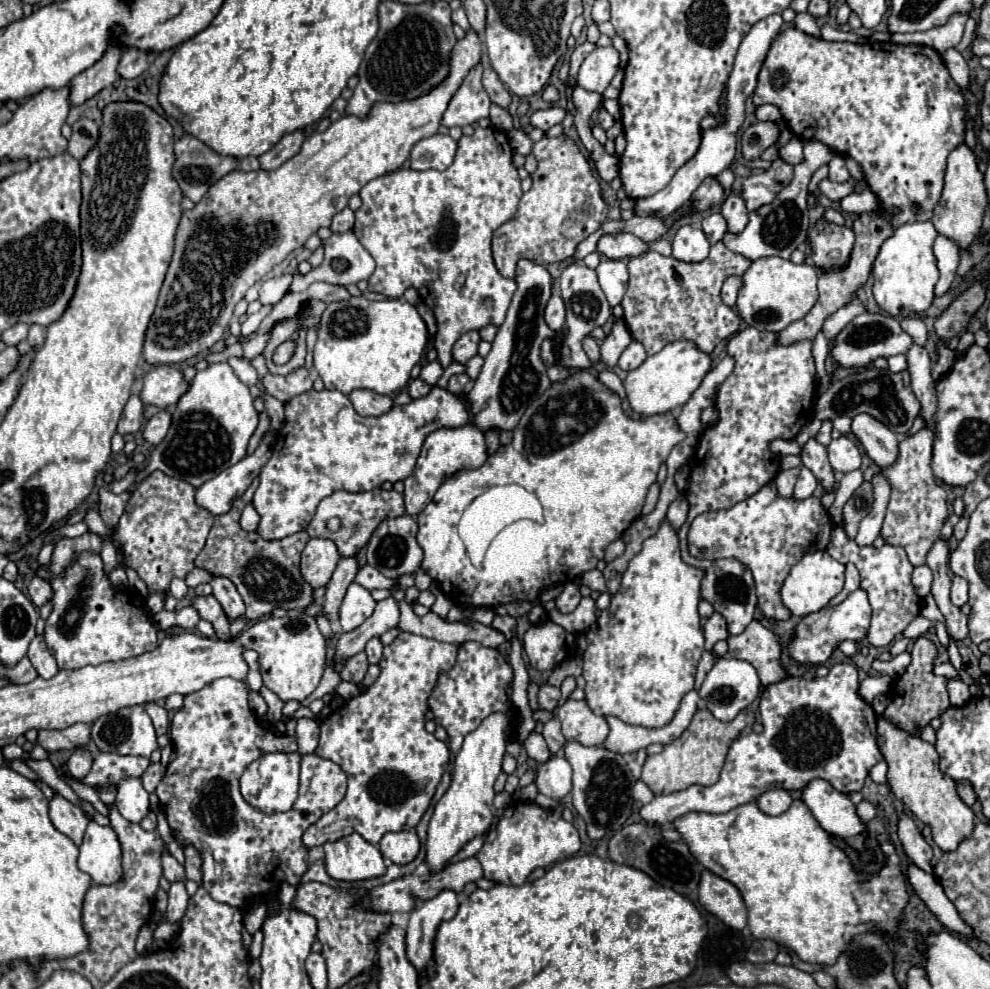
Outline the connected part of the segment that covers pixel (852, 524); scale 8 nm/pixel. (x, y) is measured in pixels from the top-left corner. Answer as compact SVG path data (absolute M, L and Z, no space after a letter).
M863 481L861 487L855 489L851 499L843 507L843 529L847 537L855 539L859 521L871 511L871 503L873 503L873 485L869 481Z

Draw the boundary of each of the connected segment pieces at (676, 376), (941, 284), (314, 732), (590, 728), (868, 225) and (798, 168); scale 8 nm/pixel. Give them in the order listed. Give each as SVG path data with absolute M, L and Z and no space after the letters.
M687 339L673 341L665 345L659 353L647 357L635 371L627 375L623 385L627 391L629 405L639 415L657 415L657 413L673 411L675 407L681 407L687 403L687 399L701 385L709 369L711 369L709 353L699 351L699 347L693 341L687 341Z
M937 235L933 251L935 251L937 267L939 267L939 273L941 273L941 277L935 285L935 297L941 297L953 283L955 269L959 265L959 247L951 239L947 239L943 235Z
M301 717L297 721L297 743L299 743L299 753L307 755L317 749L319 743L319 723Z
M567 699L557 711L561 729L567 741L579 741L587 747L601 745L607 739L609 725L603 717L597 717L585 701Z
M863 213L855 221L853 231L855 231L855 247L853 247L853 253L851 253L851 259L849 259L847 267L841 269L841 271L825 271L825 273L819 275L819 283L817 283L819 299L817 299L817 303L813 305L813 309L803 319L791 323L787 329L783 329L779 333L779 343L789 345L789 343L795 343L795 341L803 341L803 339L815 339L817 331L823 327L823 321L831 313L835 313L839 307L847 305L851 301L853 293L863 287L863 283L867 281L867 277L871 273L871 265L873 265L873 261L879 253L879 247L893 233L893 227L879 213Z
M803 139L803 163L795 165L795 177L793 181L775 197L775 201L759 207L757 211L749 213L749 223L741 233L727 233L723 243L731 251L743 255L745 259L759 259L777 255L783 259L789 259L789 255L807 239L809 233L809 209L807 209L807 195L809 195L809 179L811 175L831 157L835 155L825 143L819 143L817 139Z

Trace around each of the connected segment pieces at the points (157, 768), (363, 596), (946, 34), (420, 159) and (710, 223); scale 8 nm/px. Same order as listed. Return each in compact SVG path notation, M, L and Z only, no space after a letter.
M151 763L151 765L147 767L147 771L141 775L143 787L145 787L149 793L153 793L155 787L157 787L157 783L163 779L163 775L165 775L165 767L163 767L161 763Z
M351 583L339 609L339 621L343 631L353 631L355 627L359 627L373 613L373 609L375 599L371 597L371 593L359 583Z
M951 15L951 19L935 29L923 31L923 33L905 33L905 35L891 35L893 43L901 43L901 45L927 45L933 47L935 51L943 53L949 47L957 47L957 43L963 37L963 29L965 23L955 23L955 15Z
M431 135L427 139L421 139L411 149L409 161L411 169L425 171L425 169L447 169L457 153L457 141L453 141L449 135Z
M711 213L703 219L703 231L709 239L711 245L715 245L717 241L723 239L723 235L727 233L727 221L723 219L721 213Z

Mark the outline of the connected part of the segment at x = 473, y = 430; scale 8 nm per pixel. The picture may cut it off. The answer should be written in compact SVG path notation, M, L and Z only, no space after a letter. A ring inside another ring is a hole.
M469 423L469 425L457 427L457 429L437 429L437 431L433 431L423 443L423 449L419 453L415 471L405 479L405 493L403 493L403 497L405 497L407 513L409 515L417 515L433 499L433 493L439 489L439 485L447 477L455 475L461 469L481 467L485 461L487 461L485 437L475 425ZM421 493L425 495L425 503L417 503L417 495L421 495Z

